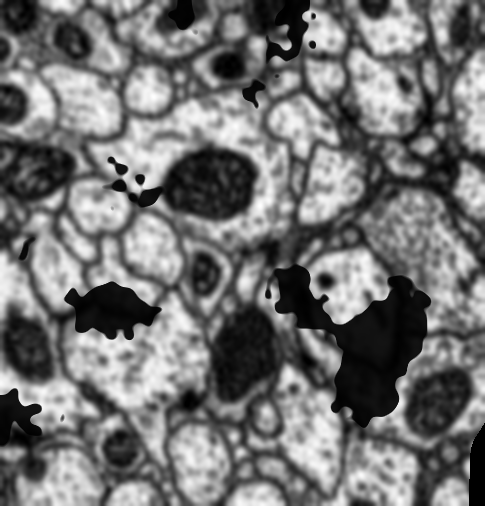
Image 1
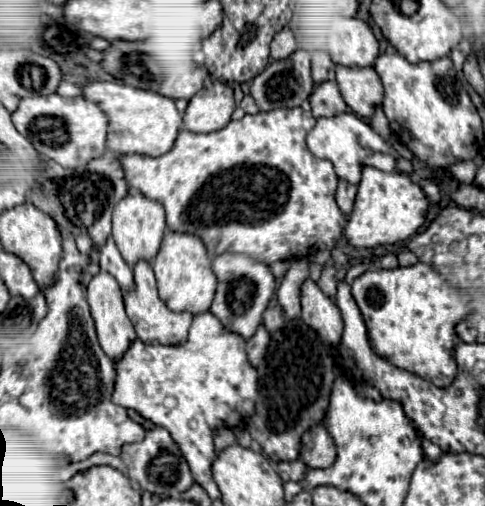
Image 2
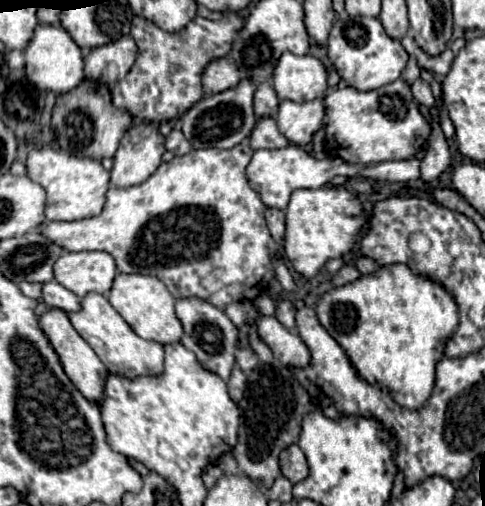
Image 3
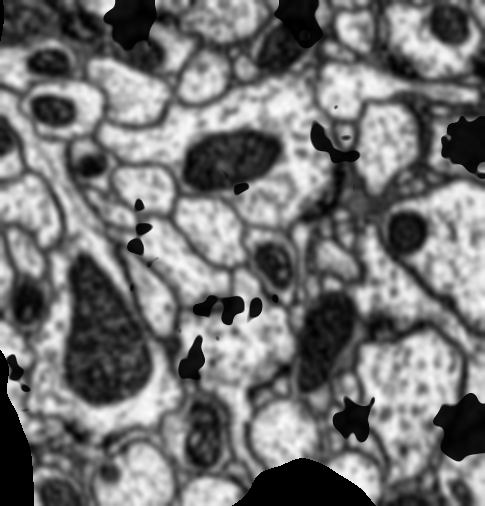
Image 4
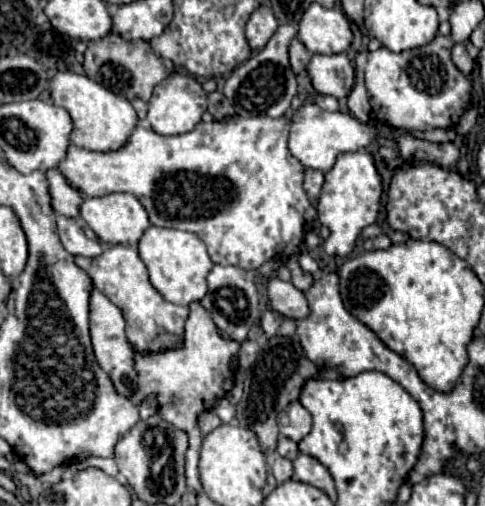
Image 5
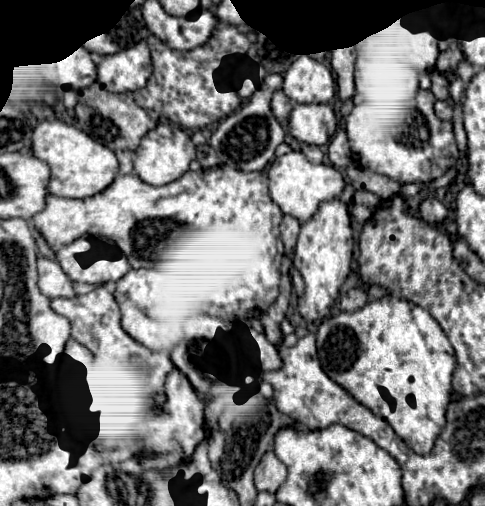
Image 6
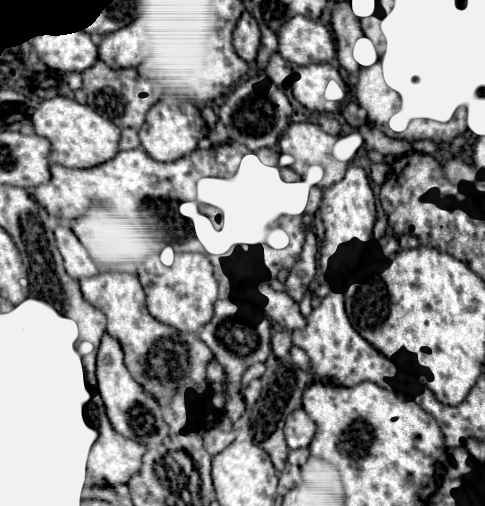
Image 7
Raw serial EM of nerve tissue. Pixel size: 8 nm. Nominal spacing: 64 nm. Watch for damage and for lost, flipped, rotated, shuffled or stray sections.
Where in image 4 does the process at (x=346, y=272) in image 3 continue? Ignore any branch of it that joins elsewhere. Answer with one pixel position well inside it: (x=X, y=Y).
(x=414, y=188)

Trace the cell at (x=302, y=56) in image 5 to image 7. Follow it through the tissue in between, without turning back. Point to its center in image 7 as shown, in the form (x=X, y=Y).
(x=280, y=71)

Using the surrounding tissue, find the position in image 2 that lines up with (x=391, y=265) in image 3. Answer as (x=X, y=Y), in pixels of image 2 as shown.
(x=428, y=261)

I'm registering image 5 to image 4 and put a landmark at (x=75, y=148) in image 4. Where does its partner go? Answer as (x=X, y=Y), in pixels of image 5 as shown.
(x=48, y=180)

